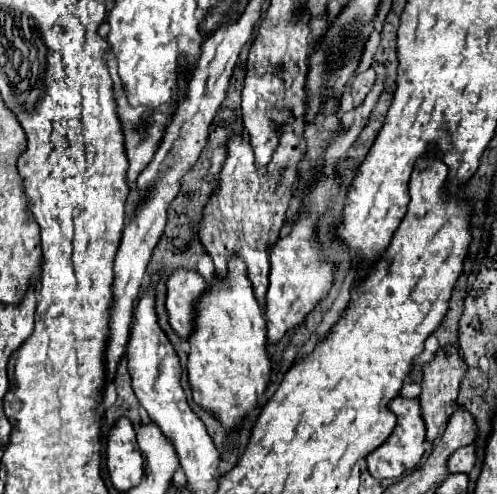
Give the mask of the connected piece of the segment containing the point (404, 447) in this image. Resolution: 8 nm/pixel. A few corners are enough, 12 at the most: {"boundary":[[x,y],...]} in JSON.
{"boundary":[[394,398],[392,436],[366,456],[374,478],[396,478],[424,454],[414,398]]}

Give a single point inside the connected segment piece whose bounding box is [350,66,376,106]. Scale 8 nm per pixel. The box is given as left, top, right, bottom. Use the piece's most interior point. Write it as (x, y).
(361, 86)

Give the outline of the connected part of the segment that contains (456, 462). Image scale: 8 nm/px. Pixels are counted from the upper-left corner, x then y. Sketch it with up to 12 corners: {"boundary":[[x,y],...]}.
{"boundary":[[476,444],[458,448],[448,470],[470,472],[476,464]]}

